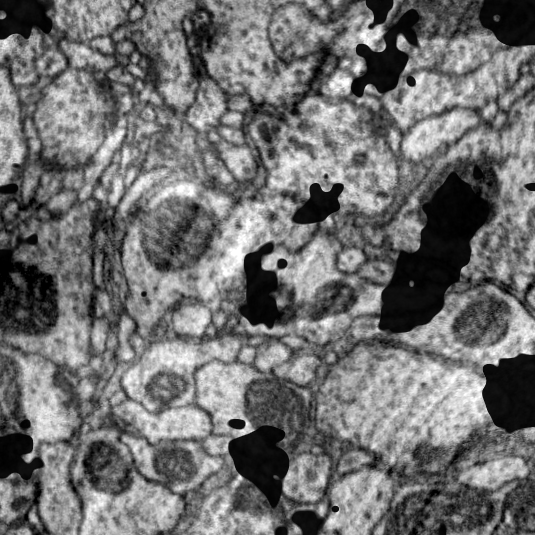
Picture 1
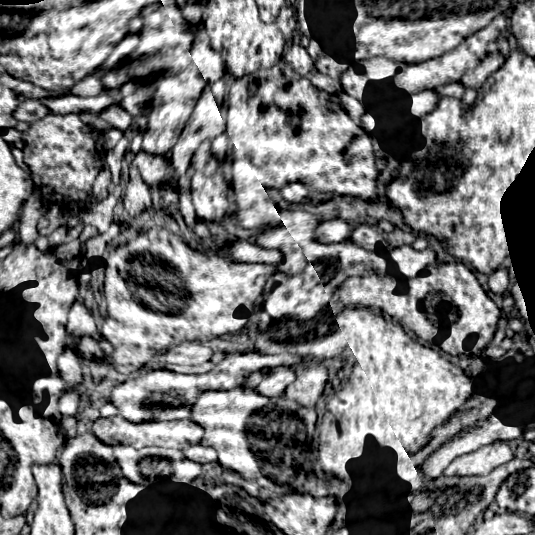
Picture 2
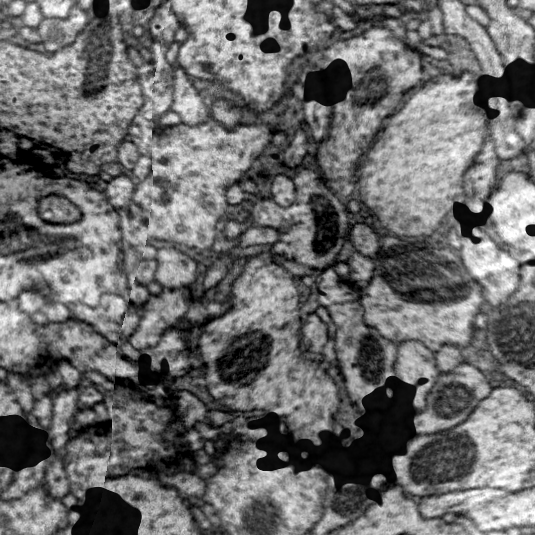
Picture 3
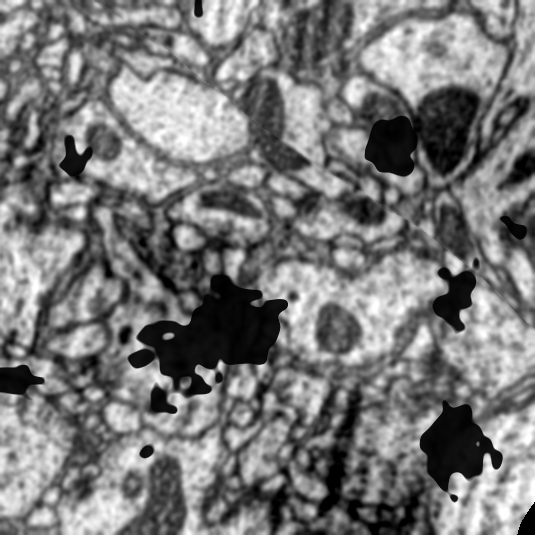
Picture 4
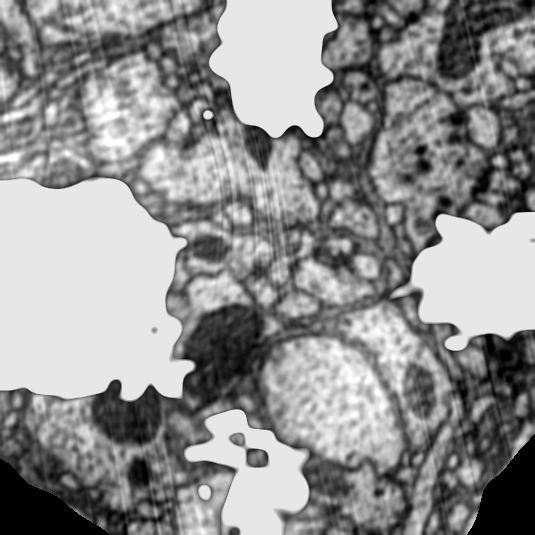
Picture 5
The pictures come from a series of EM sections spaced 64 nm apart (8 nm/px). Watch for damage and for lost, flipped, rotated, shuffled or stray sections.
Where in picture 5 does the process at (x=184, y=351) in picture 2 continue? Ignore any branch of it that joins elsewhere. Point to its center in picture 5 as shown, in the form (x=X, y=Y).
(x=240, y=214)

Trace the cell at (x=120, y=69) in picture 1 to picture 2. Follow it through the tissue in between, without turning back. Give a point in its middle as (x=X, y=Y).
(x=119, y=118)

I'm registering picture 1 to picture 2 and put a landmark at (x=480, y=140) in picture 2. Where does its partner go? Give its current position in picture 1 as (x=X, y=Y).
(x=499, y=166)

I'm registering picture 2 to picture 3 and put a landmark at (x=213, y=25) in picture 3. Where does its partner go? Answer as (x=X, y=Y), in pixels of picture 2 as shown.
(x=478, y=135)

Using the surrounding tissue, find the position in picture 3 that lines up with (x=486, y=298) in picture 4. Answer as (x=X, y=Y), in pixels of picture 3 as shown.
(x=313, y=495)

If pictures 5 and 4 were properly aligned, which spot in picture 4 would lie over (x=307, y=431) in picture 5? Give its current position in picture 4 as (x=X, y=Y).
(x=205, y=96)

